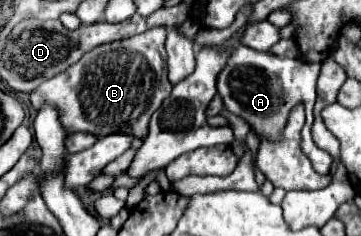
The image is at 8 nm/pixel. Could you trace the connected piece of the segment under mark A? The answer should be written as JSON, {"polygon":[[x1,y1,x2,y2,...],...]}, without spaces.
{"polygon":[[244,45,234,49,222,69,218,73,218,95,224,101,224,107,234,115,242,117,258,137,278,137,282,133,282,125,286,125,286,117,298,101,304,101,306,107,306,125,302,127,302,153,310,159,318,173,328,173,332,165,332,157,318,149,312,141,310,127,312,127,312,107,316,101,316,79,320,73,320,63,302,63,300,59,286,59,276,57,272,53,262,53]]}

